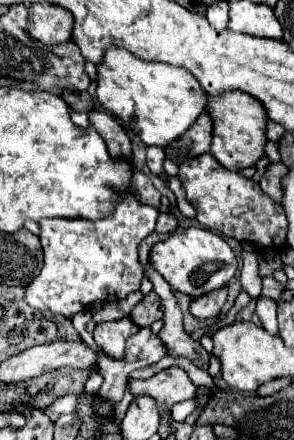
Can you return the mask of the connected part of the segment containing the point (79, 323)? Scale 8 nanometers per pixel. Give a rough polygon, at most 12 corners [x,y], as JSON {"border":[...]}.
{"border":[[84,310],[73,316],[74,328],[85,344],[95,348],[95,340],[85,328],[92,320],[91,312]]}

